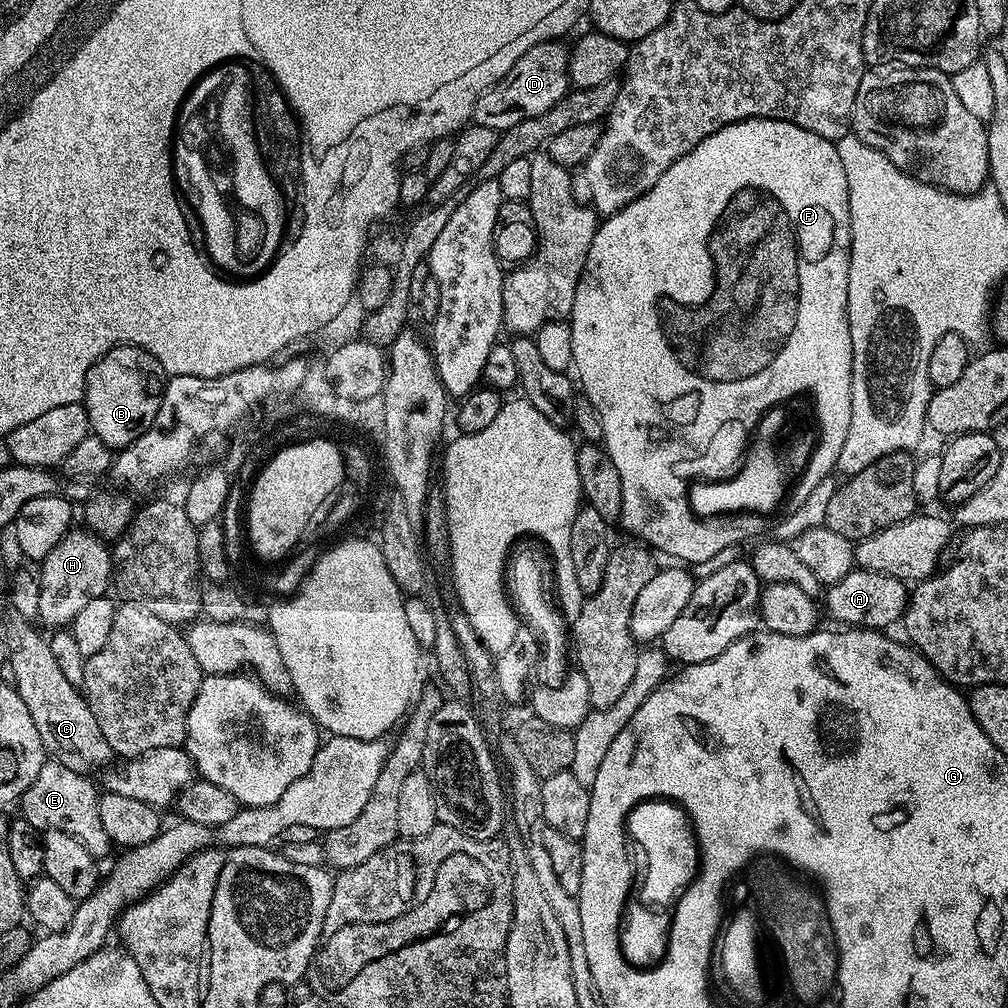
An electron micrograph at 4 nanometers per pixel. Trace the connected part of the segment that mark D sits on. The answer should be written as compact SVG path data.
M547 40L538 46L530 46L514 66L490 90L486 90L474 102L472 120L475 123L492 128L497 134L510 126L518 126L518 122L526 122L526 118L538 118L538 114L546 114L554 102L558 102L570 90L568 77L569 49L563 48L560 40Z

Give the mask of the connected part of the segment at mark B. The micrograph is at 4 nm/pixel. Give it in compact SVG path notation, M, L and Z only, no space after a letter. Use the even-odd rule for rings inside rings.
M133 344L111 348L101 360L97 360L86 378L82 403L91 435L102 438L102 442L113 450L133 444L154 422L165 380L164 369L145 348Z

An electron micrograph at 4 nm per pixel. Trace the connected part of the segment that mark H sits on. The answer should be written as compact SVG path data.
M76 526L65 534L62 542L46 554L39 565L40 593L38 594L39 623L48 630L60 630L71 625L72 619L94 598L109 591L114 565L109 545L97 533Z

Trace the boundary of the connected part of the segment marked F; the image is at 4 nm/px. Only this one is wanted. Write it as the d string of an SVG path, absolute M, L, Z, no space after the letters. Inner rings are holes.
M739 120L727 124L722 130L710 134L710 138L702 138L694 150L682 154L682 158L678 158L678 162L674 162L674 166L670 166L670 170L666 170L666 174L662 174L662 178L658 178L646 194L599 221L594 242L590 242L590 254L586 254L584 276L574 294L570 317L574 334L572 362L583 395L592 403L594 410L598 410L598 418L602 418L602 447L608 451L610 458L614 458L618 478L622 478L622 510L618 524L632 535L629 537L688 566L701 564L706 562L706 558L714 558L714 554L722 554L722 550L744 546L747 540L760 538L755 536L767 530L767 515L733 512L732 515L716 517L696 516L688 504L688 483L697 478L715 477L716 468L735 469L745 455L748 435L753 435L764 413L769 408L783 405L786 402L783 400L799 392L812 395L816 420L820 423L820 441L815 441L806 461L805 472L801 474L800 485L796 488L795 503L806 502L810 490L836 472L838 454L842 454L846 434L850 434L852 343L848 325L848 253L851 250L846 170L842 170L835 143L785 120Z

